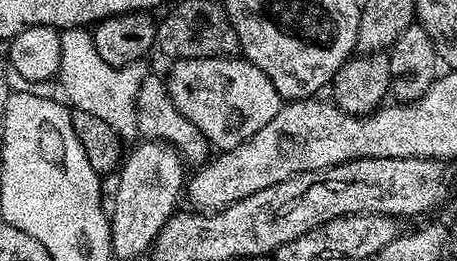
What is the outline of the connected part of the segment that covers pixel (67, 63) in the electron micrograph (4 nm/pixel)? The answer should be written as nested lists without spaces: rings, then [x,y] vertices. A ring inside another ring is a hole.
[[[87,28],[62,31],[59,39],[61,64],[57,82],[63,85],[62,97],[74,109],[89,112],[93,116],[98,116],[100,120],[105,120],[105,124],[109,124],[120,138],[130,140],[131,137],[136,137],[139,134],[139,125],[135,101],[141,84],[149,76],[146,66],[148,63],[140,60],[127,66],[105,64],[105,60],[101,60],[101,55],[93,44],[93,33]]]

